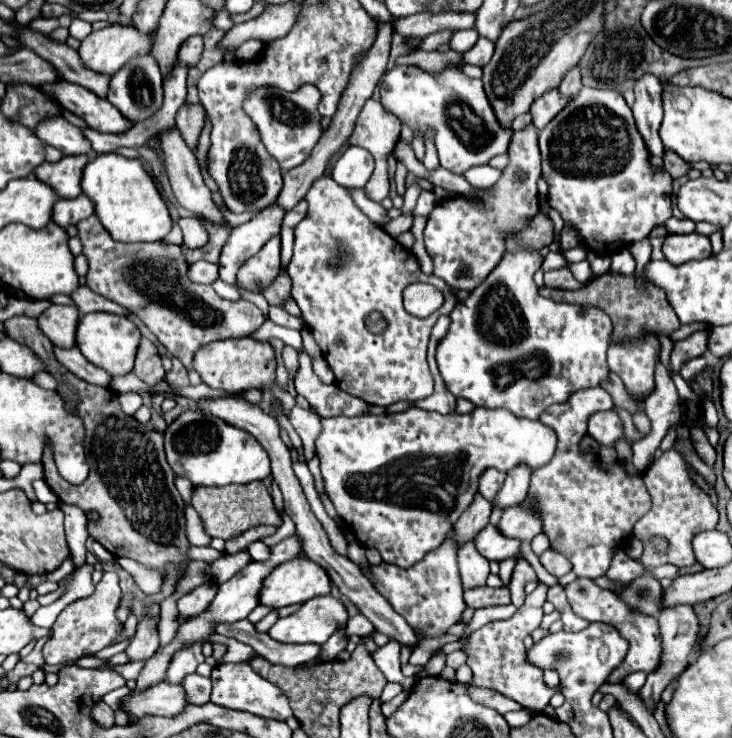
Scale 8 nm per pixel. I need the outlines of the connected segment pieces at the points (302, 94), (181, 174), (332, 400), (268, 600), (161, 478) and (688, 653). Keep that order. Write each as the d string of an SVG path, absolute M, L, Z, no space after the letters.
M304 84L294 92L286 92L280 88L262 88L244 102L244 110L258 126L260 138L262 138L266 150L278 160L282 170L300 166L308 158L308 154L312 152L316 142L320 140L320 136L324 132L320 126L322 116L318 112L320 98L322 98L322 94L316 86Z
M172 128L172 130L164 132L164 134L160 136L160 142L162 142L162 150L164 150L164 160L166 160L166 164L168 164L168 166L166 166L166 172L168 172L168 178L170 178L170 186L172 186L172 192L174 192L178 204L180 204L182 208L186 208L188 212L192 212L194 216L204 218L204 222L212 224L214 228L228 226L224 214L222 214L220 208L214 204L212 194L210 194L210 190L206 188L200 170L196 168L198 162L196 162L194 152L188 148L188 144L186 144L184 138L180 136L178 128Z
M306 350L298 352L298 370L296 370L296 392L304 396L310 406L318 410L324 418L332 416L360 416L370 412L370 404L362 398L342 392L338 386L326 386L312 372L312 362Z
M294 558L278 564L266 576L260 590L260 604L284 608L326 594L330 594L330 578L324 568L312 560Z
M14 316L4 322L4 328L8 338L28 346L34 354L40 354L40 358L48 362L46 372L58 380L56 392L64 398L68 414L76 414L86 428L84 452L90 466L88 478L82 484L64 482L56 470L52 448L48 446L42 458L46 484L62 502L80 506L84 510L96 510L100 514L100 522L96 526L88 526L88 532L114 556L132 558L152 570L158 570L162 578L166 578L168 564L178 564L182 566L182 578L192 562L188 556L190 542L186 536L184 502L174 484L176 476L164 456L162 434L148 424L138 422L134 416L124 414L118 394L112 394L112 390L92 386L64 370L64 366L56 362L52 342L48 342L48 338L40 332L36 318Z
M680 604L680 606L672 606L672 608L664 608L662 614L658 616L660 622L660 634L662 634L662 646L664 646L664 656L662 656L662 666L648 674L646 684L638 690L640 700L644 702L644 706L648 706L648 710L654 714L656 706L660 702L660 694L664 692L664 688L678 676L682 674L682 670L696 658L700 644L698 644L698 618L692 606L688 604Z

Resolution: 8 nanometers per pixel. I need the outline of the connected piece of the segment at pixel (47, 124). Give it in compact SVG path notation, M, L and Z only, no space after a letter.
M50 118L38 124L38 128L34 130L36 136L48 144L58 148L64 156L76 156L76 154L92 154L92 144L88 142L88 138L84 138L82 130L72 126L68 120L64 118Z

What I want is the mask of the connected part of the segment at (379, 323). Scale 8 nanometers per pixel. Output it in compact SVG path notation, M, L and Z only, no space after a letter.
M372 312L368 320L366 320L366 326L368 326L370 332L382 332L384 326L386 326L386 322L384 322L384 318L380 313Z

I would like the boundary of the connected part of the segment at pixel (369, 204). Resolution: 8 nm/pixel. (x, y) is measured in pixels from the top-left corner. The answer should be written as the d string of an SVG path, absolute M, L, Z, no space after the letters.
M350 190L350 192L354 194L354 196L352 196L354 202L356 202L356 204L358 204L358 206L360 206L360 208L378 224L378 226L384 228L384 226L390 222L388 212L386 212L378 202L372 202L370 198L366 198L366 194L364 194L362 190Z

